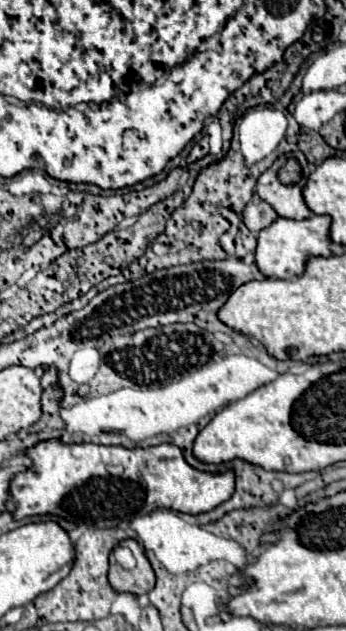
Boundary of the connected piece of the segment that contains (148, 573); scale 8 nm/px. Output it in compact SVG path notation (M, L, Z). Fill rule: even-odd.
M127 538L121 542L121 546L129 548L137 560L137 566L133 570L125 570L121 568L113 554L109 556L109 562L111 562L111 568L109 568L109 582L111 586L117 590L117 592L133 592L137 596L143 596L147 594L153 586L155 586L155 572L153 572L153 566L151 562L147 560L145 556L145 550L143 546L133 540L133 538Z

